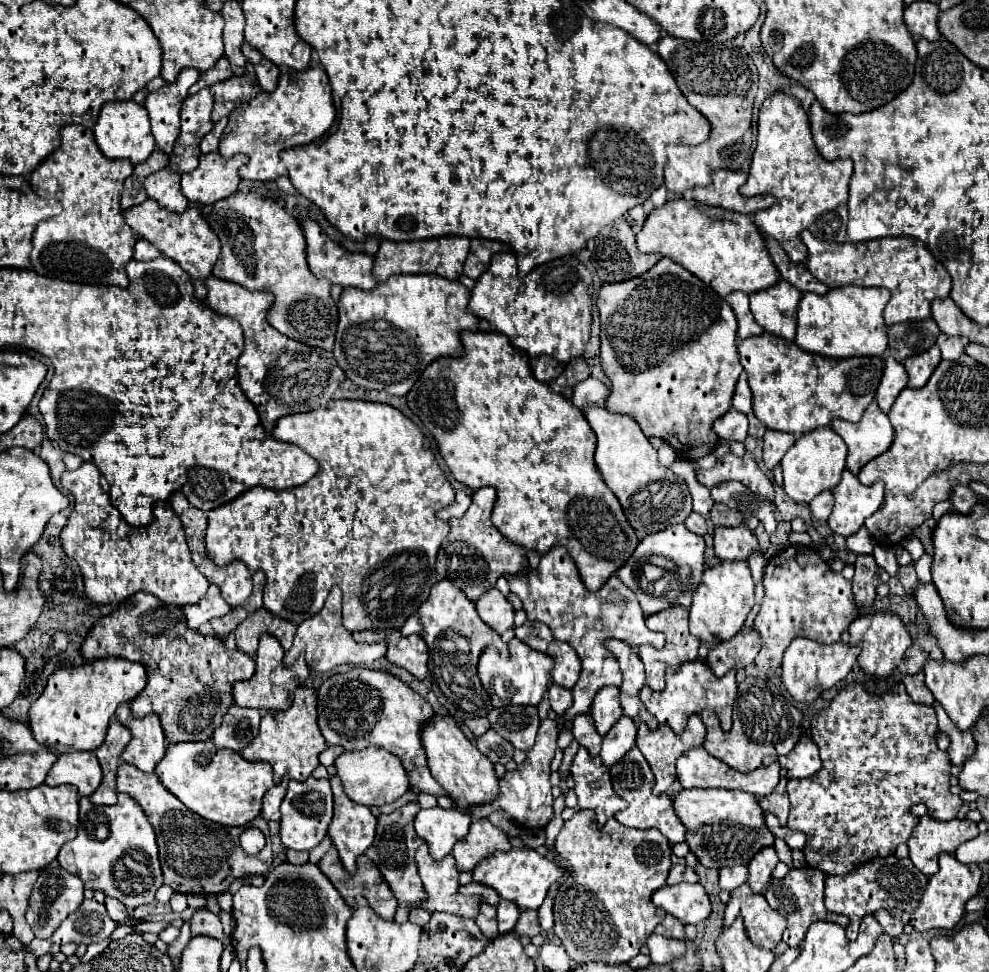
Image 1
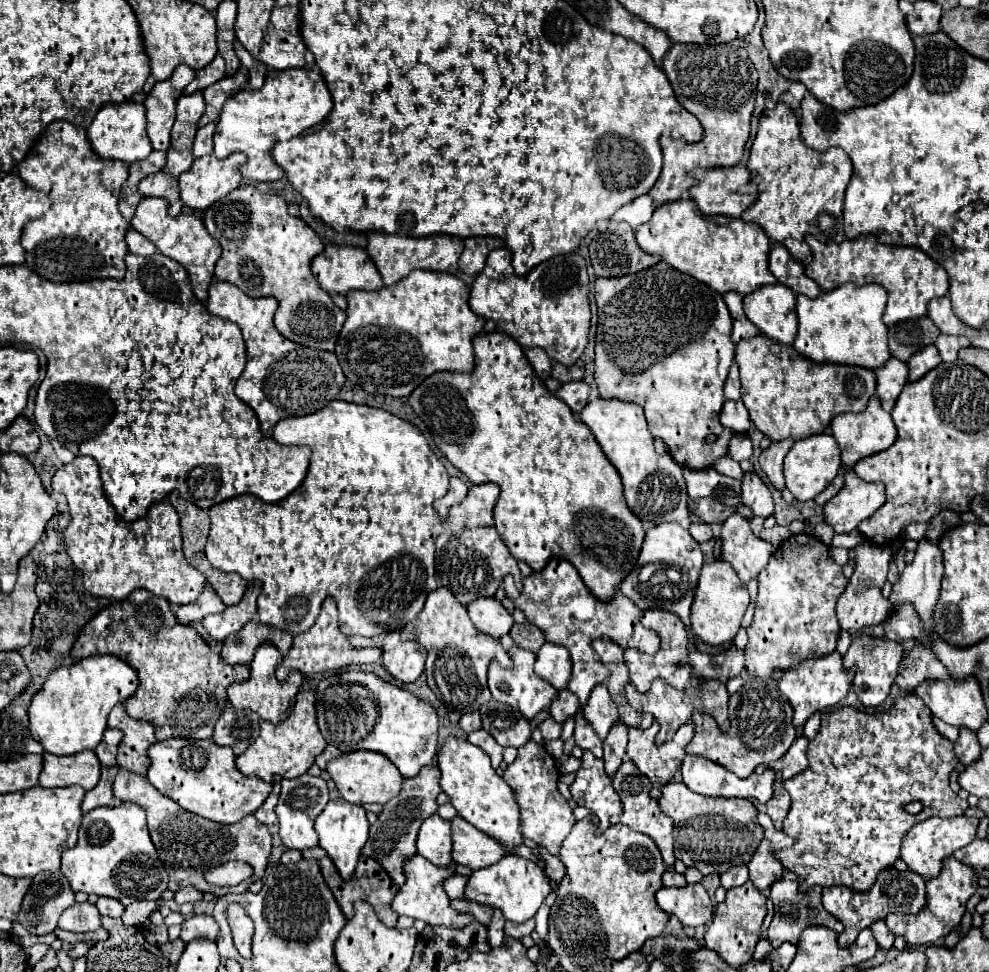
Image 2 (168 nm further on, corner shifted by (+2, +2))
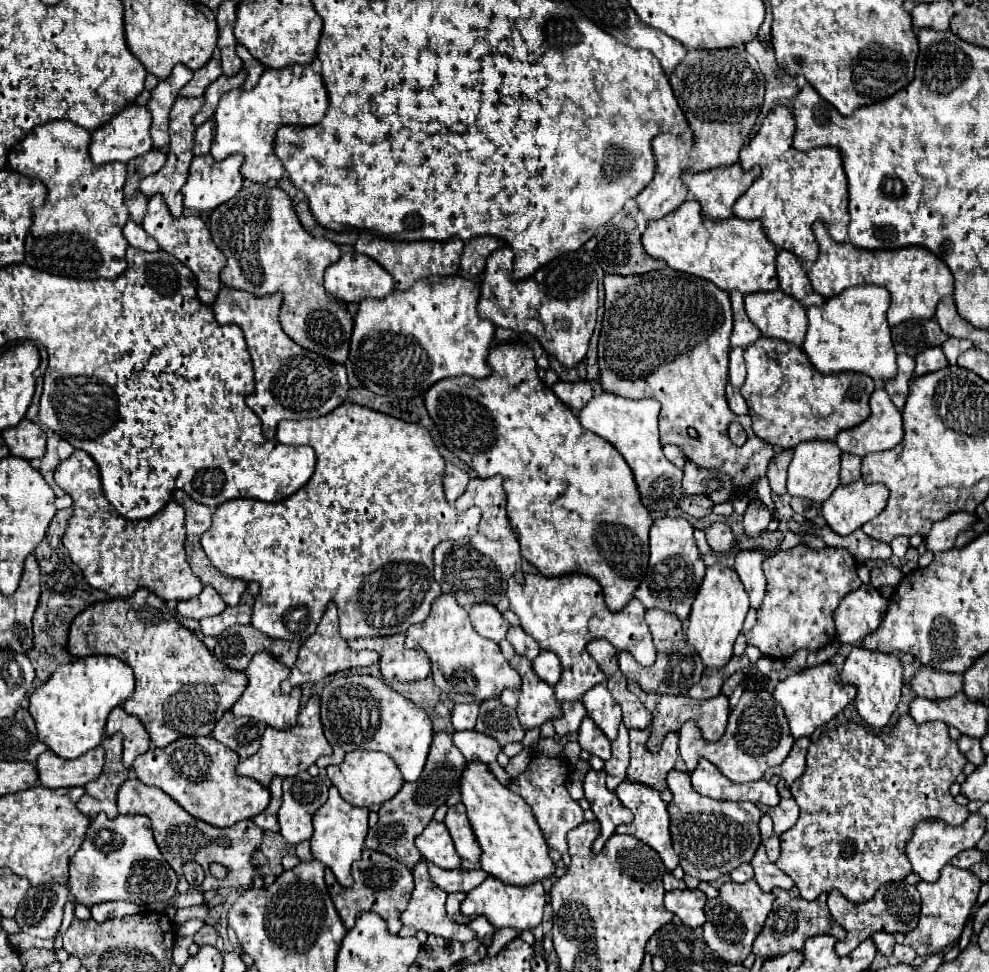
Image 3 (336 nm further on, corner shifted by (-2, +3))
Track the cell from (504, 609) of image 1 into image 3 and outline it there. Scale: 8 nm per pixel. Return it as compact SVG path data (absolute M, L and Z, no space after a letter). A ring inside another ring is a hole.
M476 604L476 606L472 606L470 608L470 620L472 620L474 630L480 636L490 638L494 642L504 640L508 628L510 628L506 618L492 604Z

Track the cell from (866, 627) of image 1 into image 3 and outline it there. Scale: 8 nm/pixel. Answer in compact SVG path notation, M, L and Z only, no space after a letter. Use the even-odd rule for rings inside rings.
M854 646L852 652L846 656L842 668L842 682L854 684L858 688L856 694L856 708L858 714L874 728L882 728L888 724L902 692L902 662L894 654L886 652L872 652L860 646Z

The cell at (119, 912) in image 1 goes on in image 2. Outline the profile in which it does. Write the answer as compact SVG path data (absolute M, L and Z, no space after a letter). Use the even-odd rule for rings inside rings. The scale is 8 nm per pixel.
M100 897L96 901L96 907L98 907L100 915L108 915L108 917L122 917L122 913L124 913L124 905L116 903L116 899L104 899L104 897Z

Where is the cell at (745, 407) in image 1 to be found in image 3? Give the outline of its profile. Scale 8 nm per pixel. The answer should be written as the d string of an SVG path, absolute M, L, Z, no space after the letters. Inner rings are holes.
M732 348L729 354L729 383L736 388L742 388L746 380L746 366L742 358L742 348Z

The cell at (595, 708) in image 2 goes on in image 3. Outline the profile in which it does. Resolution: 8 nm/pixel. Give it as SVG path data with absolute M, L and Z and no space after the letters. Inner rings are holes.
M596 684L592 690L584 694L582 702L588 710L588 716L606 734L606 738L614 740L622 718L620 718L620 704L612 698L612 694L608 694L608 688L604 684Z

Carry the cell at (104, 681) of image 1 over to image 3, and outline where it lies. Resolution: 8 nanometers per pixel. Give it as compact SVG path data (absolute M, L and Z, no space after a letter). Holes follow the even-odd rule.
M86 656L86 658L78 658L70 664L60 666L52 674L52 678L30 696L30 714L36 722L36 732L38 732L40 742L44 742L54 754L58 754L62 758L82 756L84 752L100 746L100 742L104 738L104 726L106 726L108 714L112 712L114 706L122 704L132 692L134 692L134 672L120 658Z

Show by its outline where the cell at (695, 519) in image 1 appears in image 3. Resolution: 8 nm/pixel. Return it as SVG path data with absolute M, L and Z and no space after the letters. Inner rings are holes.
M714 522L706 530L706 540L714 552L728 552L728 550L736 548L732 528L726 522Z

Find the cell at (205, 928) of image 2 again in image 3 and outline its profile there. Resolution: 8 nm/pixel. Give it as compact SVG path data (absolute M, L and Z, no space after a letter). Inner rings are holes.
M204 924L204 926L194 934L194 942L196 942L198 946L202 946L202 944L214 946L214 944L216 944L216 930L214 930L214 926Z

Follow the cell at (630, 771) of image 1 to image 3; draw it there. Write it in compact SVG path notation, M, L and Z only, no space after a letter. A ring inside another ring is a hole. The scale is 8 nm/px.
M628 778L616 788L616 794L620 798L620 802L634 814L634 820L630 824L624 824L624 826L618 826L616 832L618 834L630 834L630 836L636 836L640 838L644 844L648 844L650 848L654 848L664 866L668 870L674 870L678 866L678 856L672 848L672 838L670 838L670 818L668 818L668 812L666 812L666 802L660 798L658 790L652 790L650 786L640 786L640 782L628 782Z

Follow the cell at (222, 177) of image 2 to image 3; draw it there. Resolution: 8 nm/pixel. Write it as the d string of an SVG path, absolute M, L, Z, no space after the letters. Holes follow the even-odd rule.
M210 154L196 156L192 160L192 164L190 164L188 180L182 186L184 206L190 208L190 210L196 210L196 212L206 212L206 210L214 210L222 202L234 198L240 192L240 188L242 188L242 174L240 174L242 160L244 160L242 154L232 154L232 156L228 156L222 162L214 160Z

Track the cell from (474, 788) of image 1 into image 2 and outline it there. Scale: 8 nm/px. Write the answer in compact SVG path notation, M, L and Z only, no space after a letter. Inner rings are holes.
M450 737L438 753L438 767L442 771L442 789L450 797L450 803L456 807L458 815L482 833L496 839L506 853L514 853L524 839L520 831L520 807L508 783L492 769L488 755L484 755L484 751L478 747L472 747L472 743L466 739Z

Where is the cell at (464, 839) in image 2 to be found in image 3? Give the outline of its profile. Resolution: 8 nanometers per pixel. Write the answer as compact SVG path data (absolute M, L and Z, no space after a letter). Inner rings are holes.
M456 804L454 808L450 808L444 822L446 822L448 830L450 830L450 836L452 836L454 844L456 844L456 850L458 850L460 858L470 860L470 862L478 862L482 850L480 850L480 844L476 842L474 830L470 828L464 806Z

